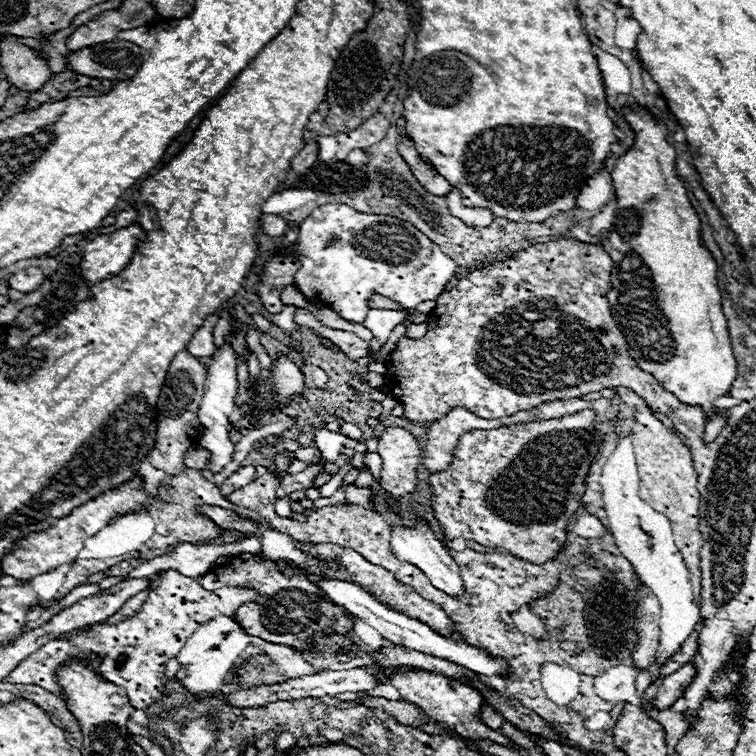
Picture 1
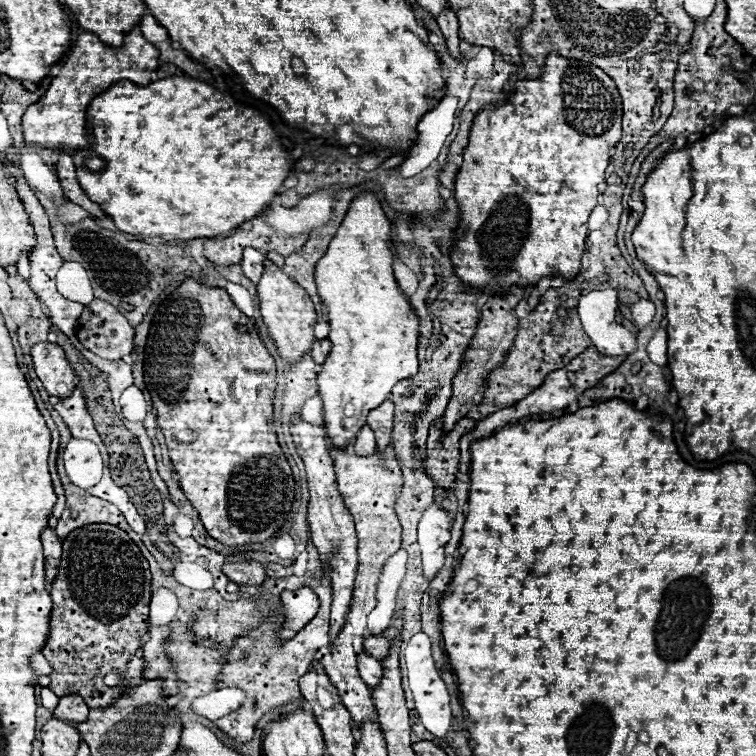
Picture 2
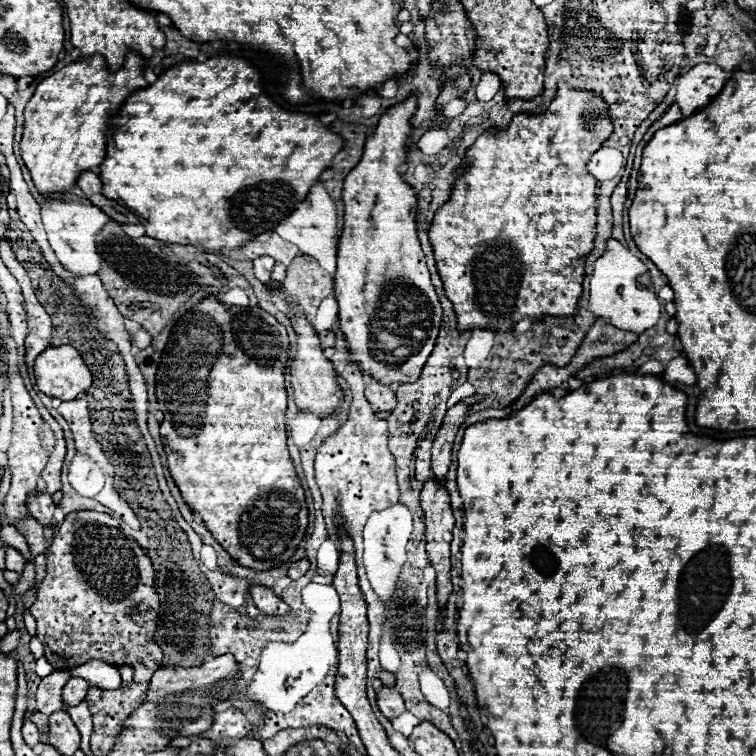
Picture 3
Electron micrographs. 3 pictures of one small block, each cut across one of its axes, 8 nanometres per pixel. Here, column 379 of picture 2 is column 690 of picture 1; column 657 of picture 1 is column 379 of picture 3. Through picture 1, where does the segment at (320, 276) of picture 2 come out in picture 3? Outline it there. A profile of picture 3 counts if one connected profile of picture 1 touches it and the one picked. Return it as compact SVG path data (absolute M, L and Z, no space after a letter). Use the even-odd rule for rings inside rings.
M412 94L380 116L374 134L366 142L362 160L346 176L342 190L344 230L338 242L338 270L334 280L340 306L340 328L346 336L352 362L358 362L362 372L380 382L384 380L384 384L416 382L420 378L442 324L442 304L432 286L426 256L416 234L416 192L398 172L408 158L408 132L412 132L410 120L416 108L418 100Z

